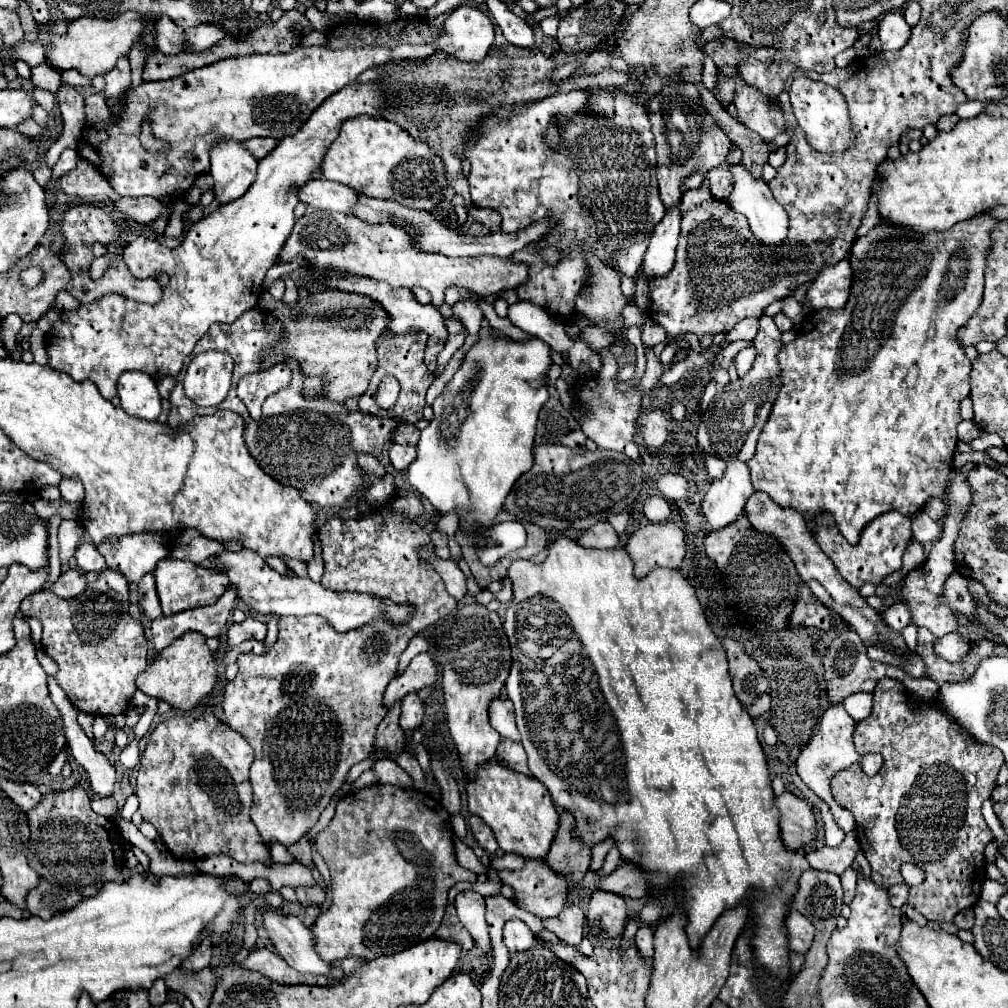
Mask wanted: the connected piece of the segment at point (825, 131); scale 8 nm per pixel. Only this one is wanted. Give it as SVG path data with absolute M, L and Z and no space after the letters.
M800 76L794 79L790 86L790 102L794 108L794 116L804 130L808 142L822 154L840 154L850 146L852 140L852 128L846 112L846 100L844 96L834 90L832 86L824 82Z

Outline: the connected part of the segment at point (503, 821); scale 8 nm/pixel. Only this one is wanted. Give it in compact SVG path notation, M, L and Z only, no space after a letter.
M490 760L490 764L478 770L478 778L474 780L474 784L466 784L466 794L470 812L480 816L492 828L498 846L504 852L512 852L522 858L546 858L558 830L560 816L542 782L532 776L516 774L496 760Z

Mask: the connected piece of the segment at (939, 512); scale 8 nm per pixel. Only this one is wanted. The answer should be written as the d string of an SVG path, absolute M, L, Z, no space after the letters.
M930 498L928 502L926 502L926 506L924 506L924 512L932 518L932 520L942 520L944 518L944 514L946 514L946 502L944 500L940 500L940 498Z

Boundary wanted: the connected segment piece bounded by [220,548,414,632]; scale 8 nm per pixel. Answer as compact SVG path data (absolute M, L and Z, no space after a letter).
M240 550L240 552L222 552L220 562L226 566L226 576L230 578L230 584L238 588L238 598L250 606L258 614L276 614L276 616L308 616L318 614L324 616L338 632L346 632L352 628L366 626L376 616L386 616L392 622L404 622L414 608L412 606L398 606L390 600L382 600L370 594L358 594L358 592L334 592L326 590L322 584L312 582L310 578L288 578L278 572L274 572L256 552Z

